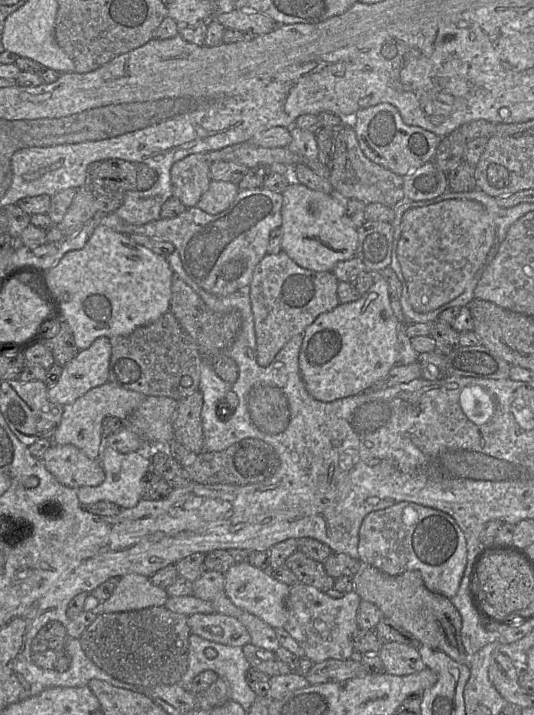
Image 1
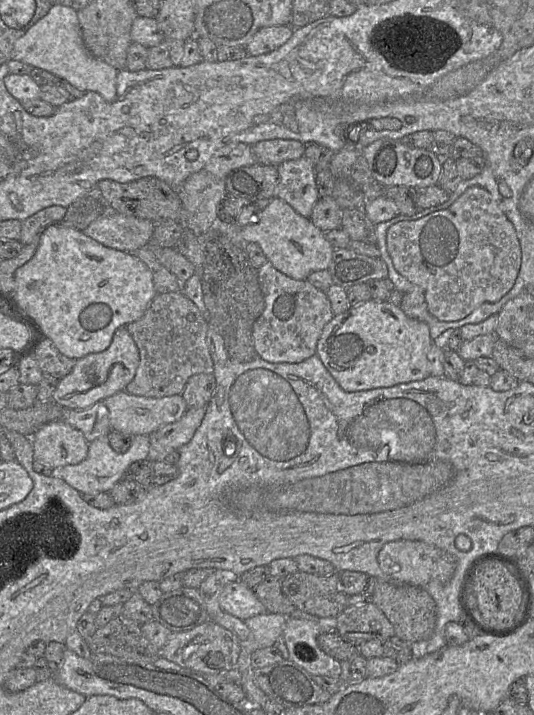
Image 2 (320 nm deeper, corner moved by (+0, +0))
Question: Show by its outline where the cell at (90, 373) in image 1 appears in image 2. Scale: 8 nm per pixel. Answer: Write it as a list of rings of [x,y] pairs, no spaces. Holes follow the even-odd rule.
[[[126,326],[118,328],[109,347],[78,359],[72,371],[59,380],[52,401],[69,409],[86,409],[105,398],[125,390],[139,365],[139,351]]]

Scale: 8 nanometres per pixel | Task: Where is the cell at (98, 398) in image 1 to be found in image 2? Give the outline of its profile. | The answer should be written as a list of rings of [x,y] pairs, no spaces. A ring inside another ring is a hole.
[[[122,390],[105,398],[102,402],[109,411],[111,430],[132,436],[150,435],[160,427],[178,421],[188,410],[182,395],[153,398],[131,395]]]

